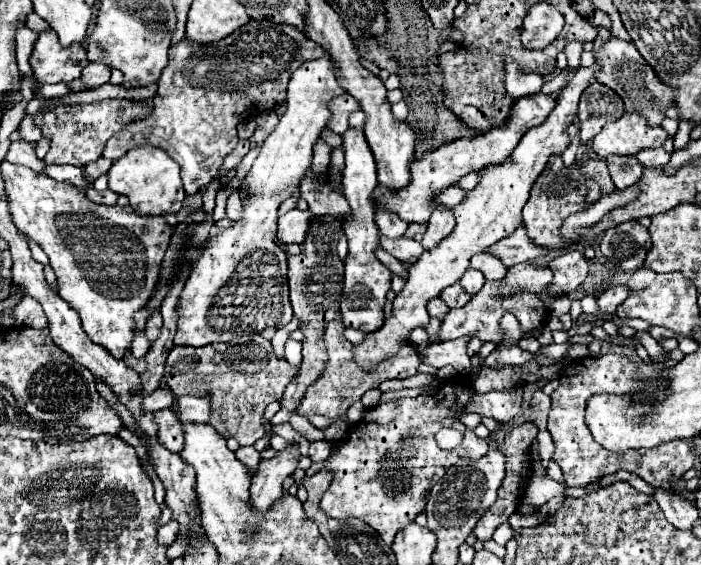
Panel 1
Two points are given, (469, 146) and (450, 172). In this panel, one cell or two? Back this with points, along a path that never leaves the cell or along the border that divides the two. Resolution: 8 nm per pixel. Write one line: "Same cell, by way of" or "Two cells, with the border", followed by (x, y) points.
Same cell, by way of (466, 165)

